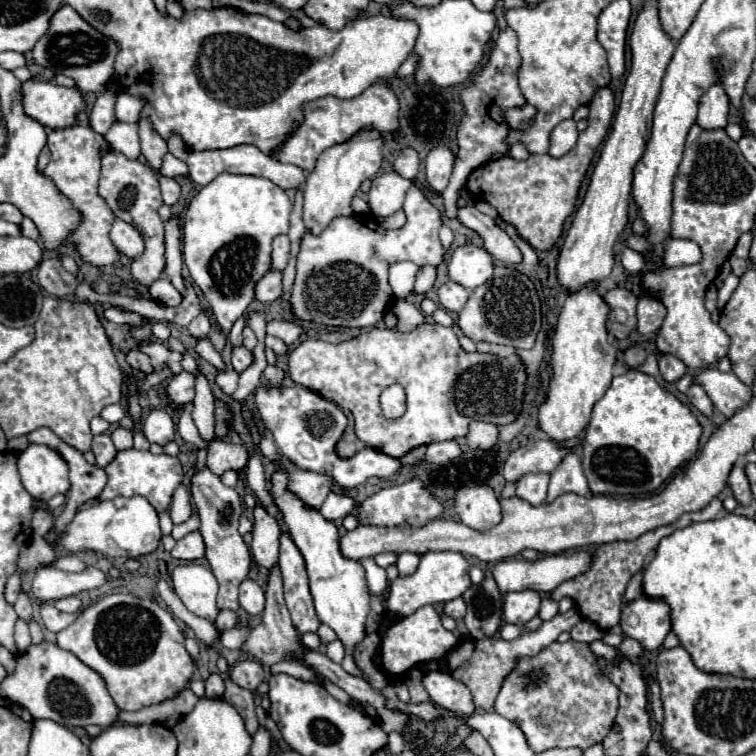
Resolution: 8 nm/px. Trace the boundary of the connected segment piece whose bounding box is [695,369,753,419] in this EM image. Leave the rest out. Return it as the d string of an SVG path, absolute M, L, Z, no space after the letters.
M707 369L695 377L695 383L703 385L713 405L729 419L739 409L747 407L753 399L753 391L741 383L733 373L721 373L719 369Z

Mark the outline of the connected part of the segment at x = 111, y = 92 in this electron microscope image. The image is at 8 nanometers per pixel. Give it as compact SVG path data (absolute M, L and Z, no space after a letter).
M107 87L95 99L91 107L91 115L89 115L89 125L95 133L105 135L111 129L111 125L115 123L115 99L117 99L115 87Z

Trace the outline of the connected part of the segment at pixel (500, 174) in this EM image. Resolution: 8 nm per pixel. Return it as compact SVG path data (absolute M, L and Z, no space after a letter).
M601 87L589 103L589 125L579 133L577 145L563 157L529 155L525 161L517 161L511 155L493 159L485 165L479 165L467 179L465 187L475 201L487 201L499 213L505 223L511 223L517 229L517 235L523 237L539 251L551 249L563 233L565 219L573 213L577 193L585 173L593 161L597 147L603 143L611 119L615 113L615 99L609 87Z

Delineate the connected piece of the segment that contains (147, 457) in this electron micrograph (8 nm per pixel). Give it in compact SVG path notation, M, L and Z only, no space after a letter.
M127 449L119 451L117 457L105 467L105 473L109 475L109 481L97 501L107 501L113 497L133 497L133 495L145 495L149 503L157 509L157 513L167 511L171 505L171 495L175 487L183 481L183 469L177 457L169 457L165 453L153 455L149 451L137 451L137 449Z

